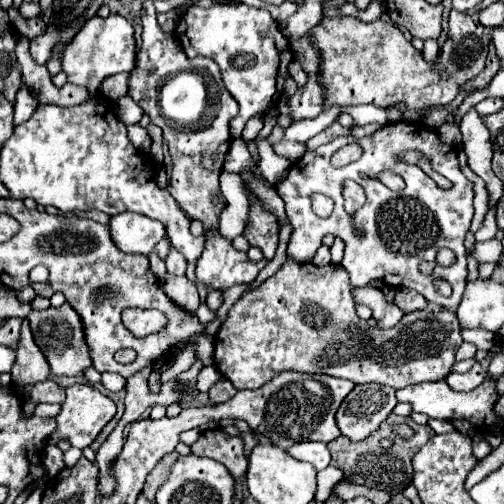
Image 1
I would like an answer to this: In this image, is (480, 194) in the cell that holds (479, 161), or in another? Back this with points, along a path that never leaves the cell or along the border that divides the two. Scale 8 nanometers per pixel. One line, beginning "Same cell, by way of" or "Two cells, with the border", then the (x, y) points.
Two cells, with the border (460, 148), (464, 149), (464, 152), (466, 152), (466, 156), (469, 160), (468, 166), (486, 183), (486, 188), (489, 192), (490, 204)

